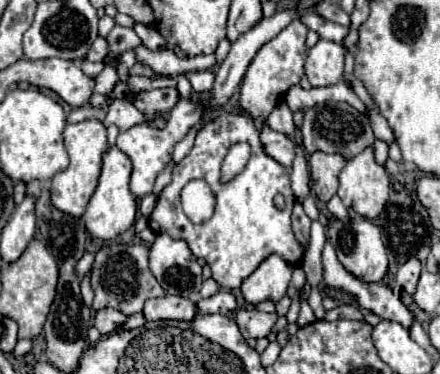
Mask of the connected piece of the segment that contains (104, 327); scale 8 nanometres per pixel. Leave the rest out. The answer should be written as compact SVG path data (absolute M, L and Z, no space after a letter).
M103 308L103 310L99 310L99 312L95 314L95 328L97 328L103 336L107 336L107 334L119 330L125 320L127 320L127 316L125 316L123 312L119 312L119 310L115 310L115 308Z

